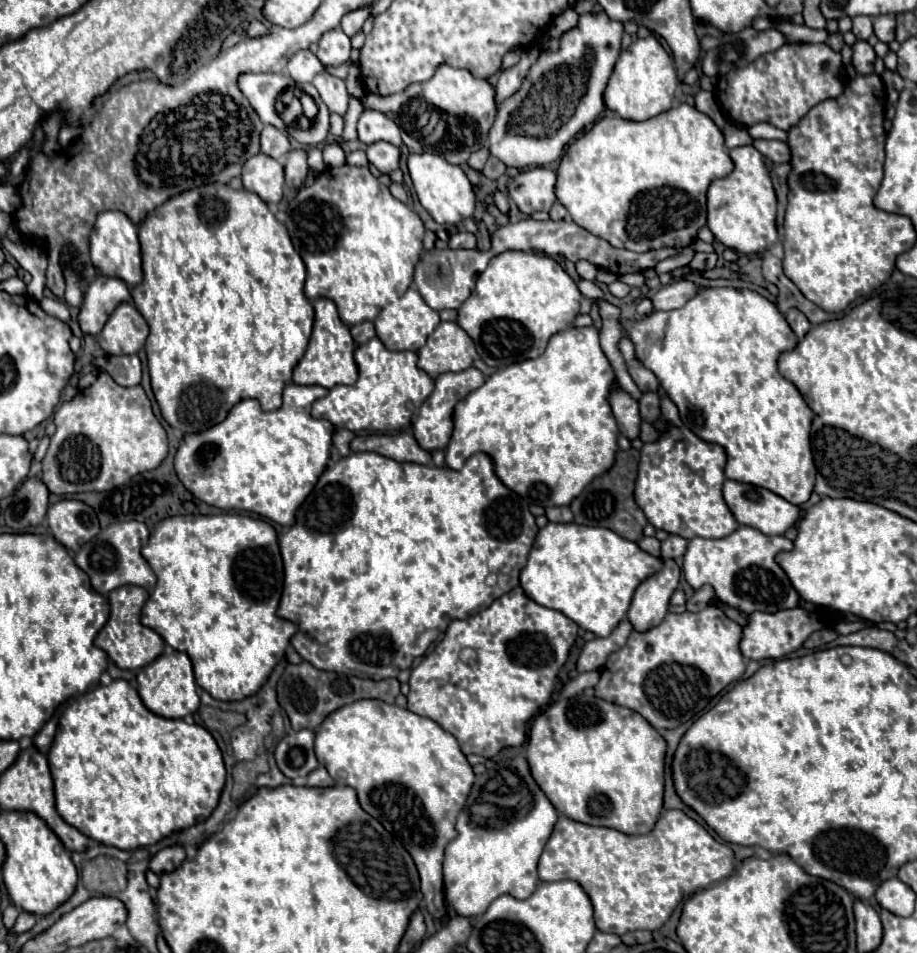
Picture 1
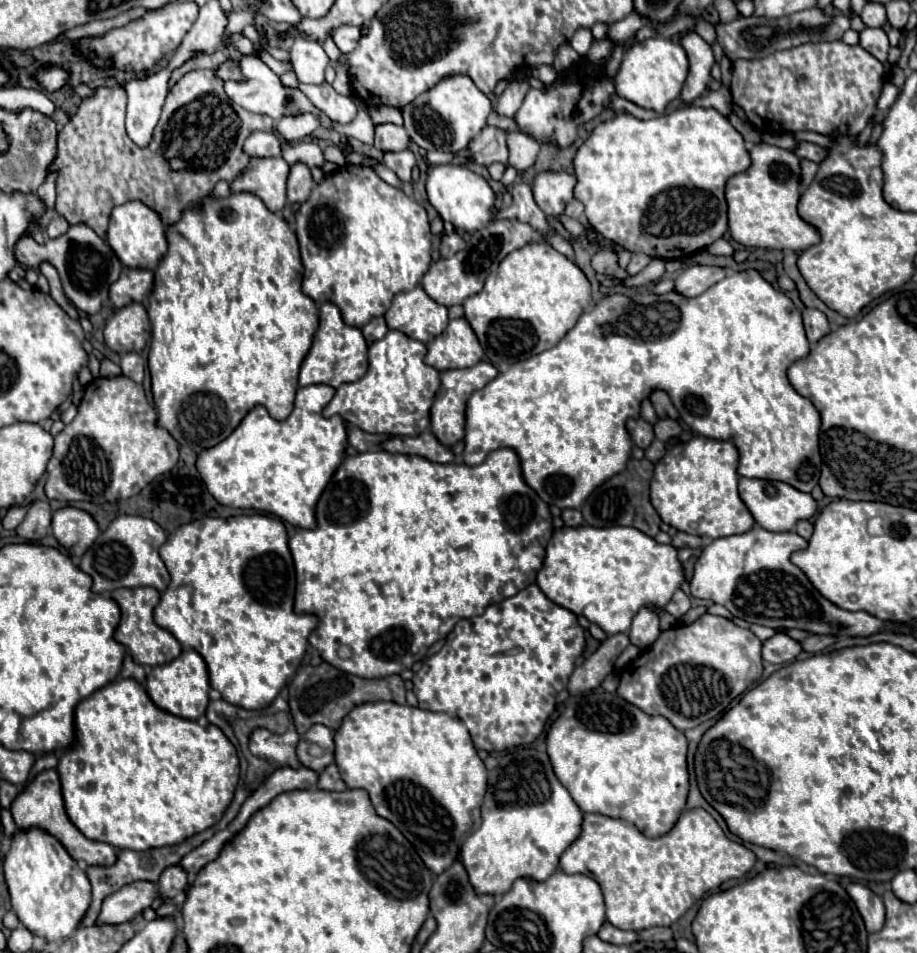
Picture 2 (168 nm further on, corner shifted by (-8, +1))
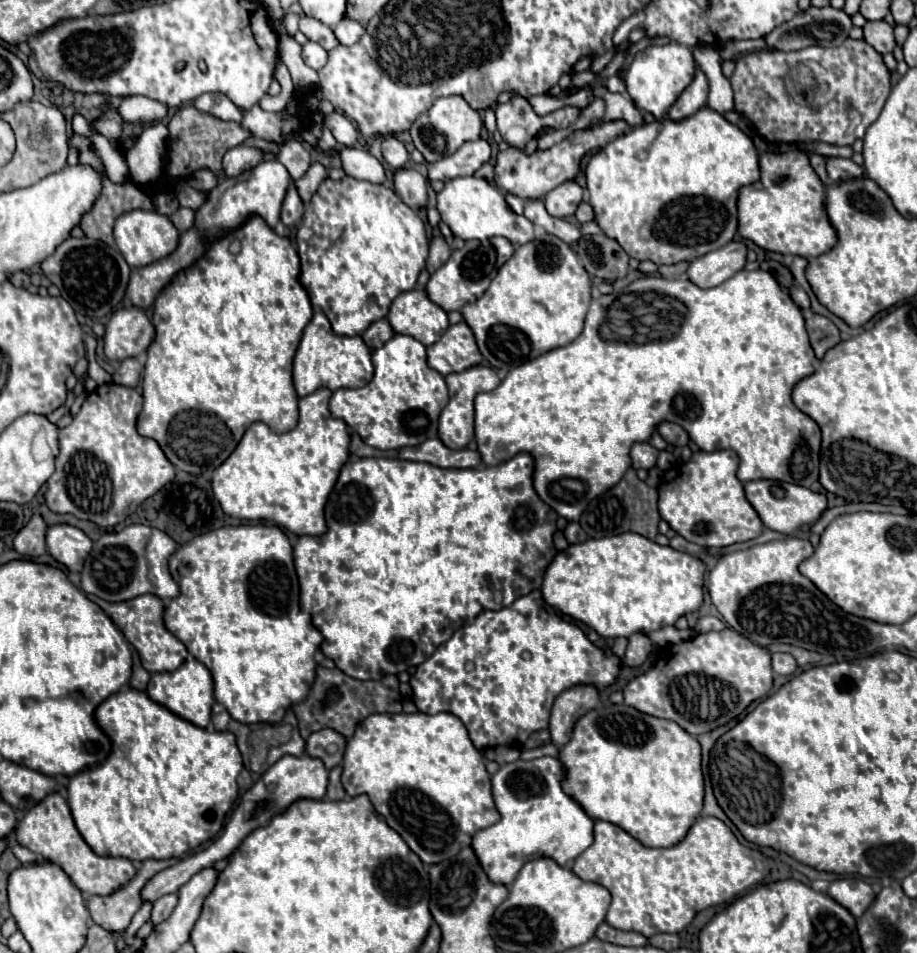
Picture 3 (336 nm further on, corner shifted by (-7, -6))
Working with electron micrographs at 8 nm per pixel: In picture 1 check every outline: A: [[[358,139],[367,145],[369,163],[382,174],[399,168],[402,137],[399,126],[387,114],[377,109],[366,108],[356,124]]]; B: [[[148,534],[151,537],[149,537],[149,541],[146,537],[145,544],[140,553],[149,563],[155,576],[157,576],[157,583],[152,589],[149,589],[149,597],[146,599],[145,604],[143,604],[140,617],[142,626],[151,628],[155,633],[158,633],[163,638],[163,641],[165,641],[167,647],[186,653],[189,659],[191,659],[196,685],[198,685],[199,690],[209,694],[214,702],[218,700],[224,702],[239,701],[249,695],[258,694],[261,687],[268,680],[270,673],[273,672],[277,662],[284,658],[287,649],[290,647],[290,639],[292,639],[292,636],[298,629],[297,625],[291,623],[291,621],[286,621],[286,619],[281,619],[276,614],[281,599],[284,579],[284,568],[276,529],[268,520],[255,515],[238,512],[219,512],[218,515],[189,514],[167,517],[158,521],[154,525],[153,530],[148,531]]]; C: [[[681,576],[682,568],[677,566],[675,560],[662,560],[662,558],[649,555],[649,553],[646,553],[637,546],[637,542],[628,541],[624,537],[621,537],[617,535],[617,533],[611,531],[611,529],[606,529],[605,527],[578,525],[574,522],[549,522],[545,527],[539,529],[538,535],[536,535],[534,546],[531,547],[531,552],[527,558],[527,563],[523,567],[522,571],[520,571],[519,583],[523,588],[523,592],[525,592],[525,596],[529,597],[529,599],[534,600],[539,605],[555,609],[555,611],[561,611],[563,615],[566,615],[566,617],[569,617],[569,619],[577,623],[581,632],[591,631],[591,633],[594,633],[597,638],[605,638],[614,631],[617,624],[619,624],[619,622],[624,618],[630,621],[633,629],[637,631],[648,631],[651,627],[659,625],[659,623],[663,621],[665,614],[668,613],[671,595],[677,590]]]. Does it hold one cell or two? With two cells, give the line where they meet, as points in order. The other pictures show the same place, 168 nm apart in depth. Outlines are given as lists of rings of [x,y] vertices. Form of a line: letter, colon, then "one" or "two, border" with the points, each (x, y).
A: two, border (367, 146), (372, 142), (382, 140), (390, 142), (399, 148)
B: one
C: two, border (663, 560), (660, 568), (650, 574), (633, 591), (625, 614), (626, 617)

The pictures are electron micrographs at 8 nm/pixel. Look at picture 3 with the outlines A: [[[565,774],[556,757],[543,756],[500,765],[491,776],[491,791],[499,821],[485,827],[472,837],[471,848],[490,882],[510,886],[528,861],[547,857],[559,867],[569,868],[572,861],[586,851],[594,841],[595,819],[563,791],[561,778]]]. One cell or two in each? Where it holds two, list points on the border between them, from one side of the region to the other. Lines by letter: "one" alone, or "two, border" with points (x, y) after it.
A: one

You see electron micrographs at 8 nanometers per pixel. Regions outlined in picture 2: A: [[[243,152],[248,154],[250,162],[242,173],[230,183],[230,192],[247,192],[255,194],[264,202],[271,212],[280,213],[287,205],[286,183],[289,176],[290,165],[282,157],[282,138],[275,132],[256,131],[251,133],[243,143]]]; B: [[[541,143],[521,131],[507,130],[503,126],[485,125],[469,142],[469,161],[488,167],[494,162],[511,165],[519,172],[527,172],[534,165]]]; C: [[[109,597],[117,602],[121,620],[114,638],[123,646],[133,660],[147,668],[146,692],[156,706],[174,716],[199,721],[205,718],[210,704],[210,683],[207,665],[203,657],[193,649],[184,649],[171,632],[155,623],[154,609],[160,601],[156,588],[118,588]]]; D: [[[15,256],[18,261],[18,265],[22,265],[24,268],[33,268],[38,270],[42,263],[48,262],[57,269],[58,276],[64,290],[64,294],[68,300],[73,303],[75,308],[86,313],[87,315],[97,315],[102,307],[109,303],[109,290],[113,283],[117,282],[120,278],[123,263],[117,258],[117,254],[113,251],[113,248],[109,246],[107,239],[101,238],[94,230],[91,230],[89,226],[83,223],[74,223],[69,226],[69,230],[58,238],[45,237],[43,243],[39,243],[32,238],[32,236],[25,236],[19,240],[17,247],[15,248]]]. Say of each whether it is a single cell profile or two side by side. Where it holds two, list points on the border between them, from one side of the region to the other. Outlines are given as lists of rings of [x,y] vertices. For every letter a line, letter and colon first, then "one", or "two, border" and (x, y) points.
A: two, border (281, 157), (259, 156), (250, 158)
B: two, border (506, 133), (505, 141), (508, 150), (508, 164)
C: two, border (183, 648), (179, 655), (170, 661), (147, 668)
D: one

